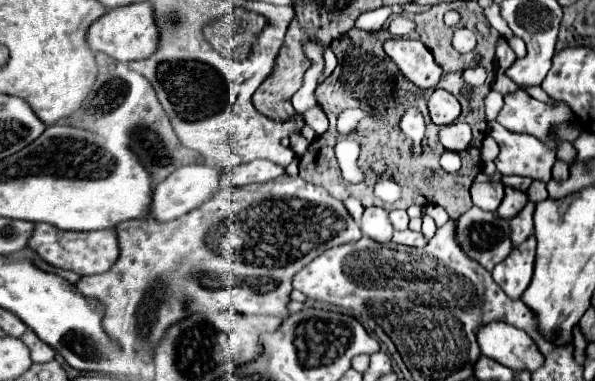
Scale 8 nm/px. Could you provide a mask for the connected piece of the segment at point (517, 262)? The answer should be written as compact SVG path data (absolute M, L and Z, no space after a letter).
M532 234L522 246L516 246L506 260L496 264L492 278L494 282L512 298L518 300L522 292L528 288L534 268L534 250L536 250L536 236Z

